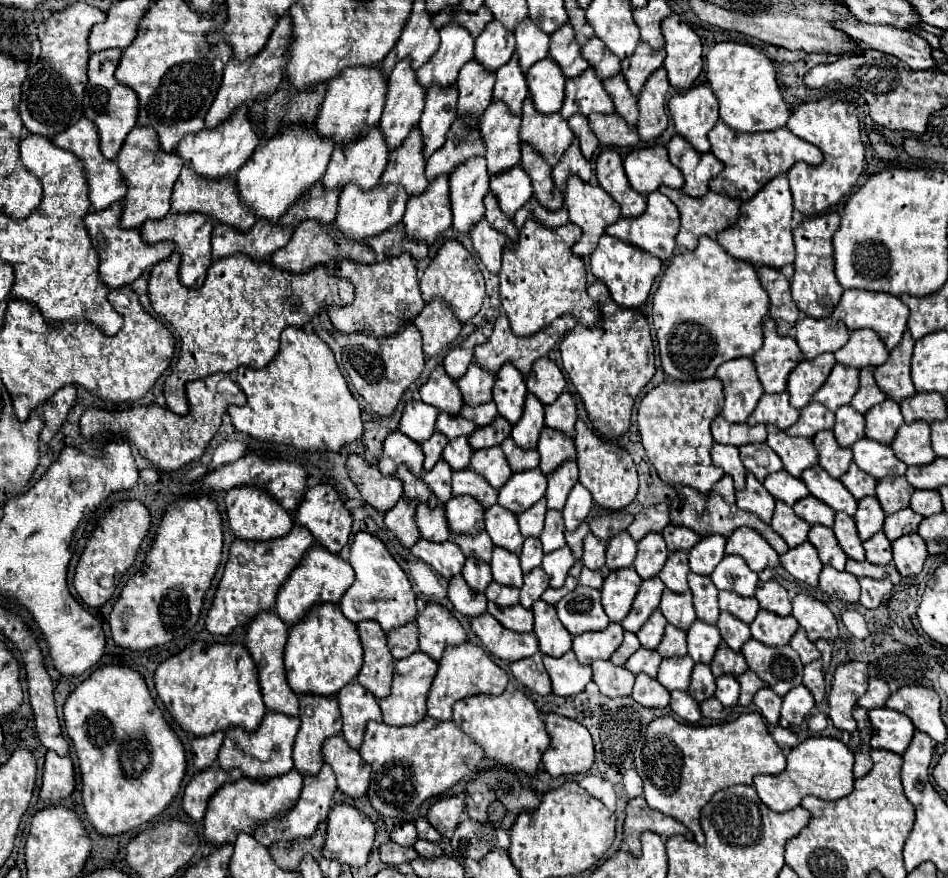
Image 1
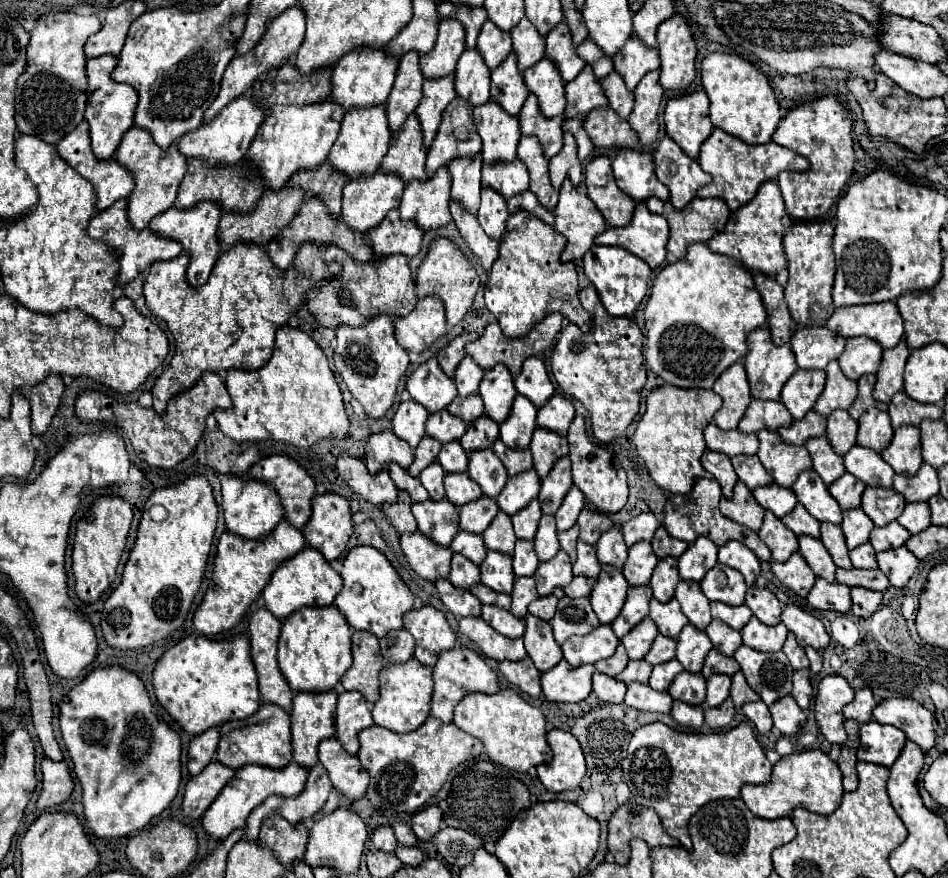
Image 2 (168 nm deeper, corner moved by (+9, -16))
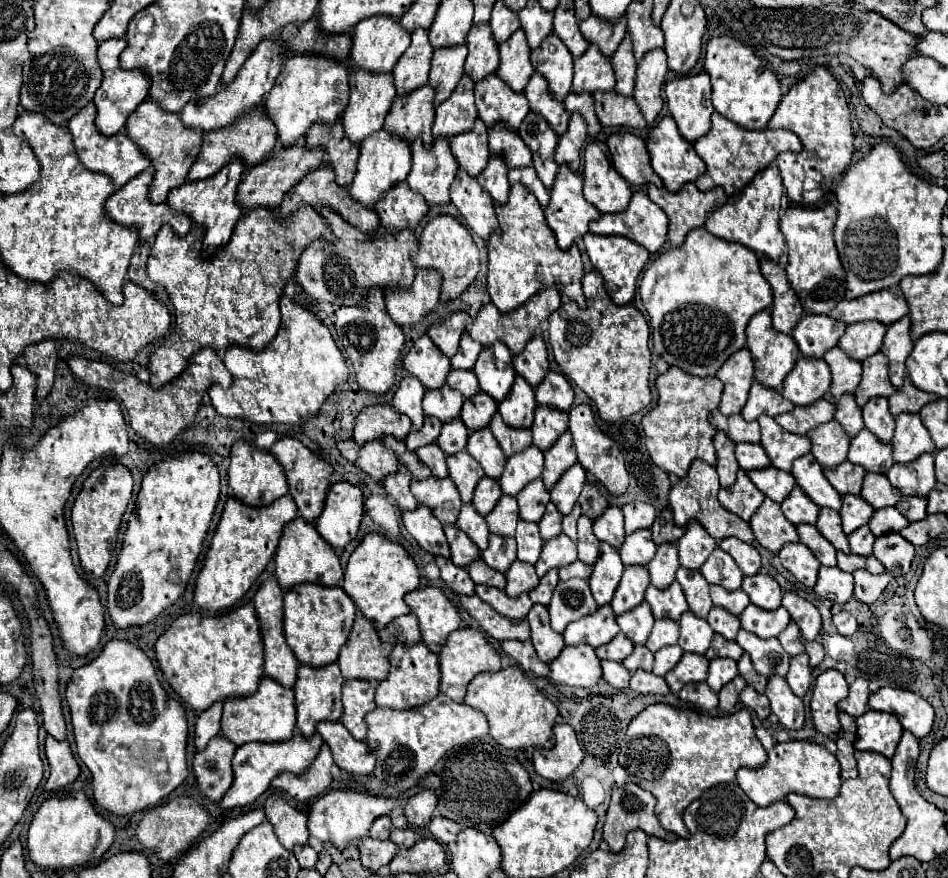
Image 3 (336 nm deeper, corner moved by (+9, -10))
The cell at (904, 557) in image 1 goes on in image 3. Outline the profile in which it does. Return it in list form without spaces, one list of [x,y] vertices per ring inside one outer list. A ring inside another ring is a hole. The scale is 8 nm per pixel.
[[[891,532],[875,540],[873,556],[877,556],[879,562],[883,562],[889,574],[903,576],[911,568],[911,562],[915,558],[915,546],[909,540],[905,540],[899,532]]]

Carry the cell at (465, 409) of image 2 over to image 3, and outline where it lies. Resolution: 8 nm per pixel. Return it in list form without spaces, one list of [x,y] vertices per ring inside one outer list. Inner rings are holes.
[[[451,370],[449,372],[449,388],[463,394],[463,398],[473,398],[473,394],[479,394],[479,382],[477,376],[471,370]]]

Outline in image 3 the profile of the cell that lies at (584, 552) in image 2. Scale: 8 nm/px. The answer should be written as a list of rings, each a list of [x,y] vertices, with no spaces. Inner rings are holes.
[[[581,516],[577,522],[577,530],[579,530],[579,542],[577,542],[579,560],[585,564],[595,564],[595,560],[599,558],[599,540],[591,530],[591,520]]]

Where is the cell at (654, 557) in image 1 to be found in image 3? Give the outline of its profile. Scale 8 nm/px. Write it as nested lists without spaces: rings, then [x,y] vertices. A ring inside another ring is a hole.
[[[637,530],[629,534],[619,550],[625,566],[647,566],[655,556],[657,546],[651,540],[649,530]]]

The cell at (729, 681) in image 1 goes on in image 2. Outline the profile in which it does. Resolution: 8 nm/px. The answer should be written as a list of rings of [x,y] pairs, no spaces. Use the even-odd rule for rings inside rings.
[[[715,674],[707,680],[707,698],[705,702],[709,706],[719,706],[727,696],[731,688],[731,676],[727,674]]]

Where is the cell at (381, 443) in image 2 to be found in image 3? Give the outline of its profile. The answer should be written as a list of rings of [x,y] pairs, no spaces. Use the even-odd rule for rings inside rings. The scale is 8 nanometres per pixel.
[[[369,406],[357,416],[353,438],[359,446],[365,446],[373,440],[381,442],[385,436],[393,436],[403,442],[409,432],[411,422],[405,414],[399,414],[389,406]]]

